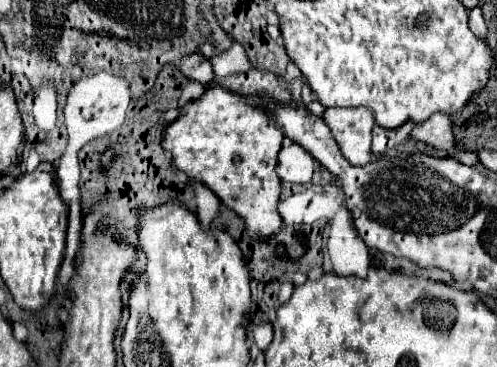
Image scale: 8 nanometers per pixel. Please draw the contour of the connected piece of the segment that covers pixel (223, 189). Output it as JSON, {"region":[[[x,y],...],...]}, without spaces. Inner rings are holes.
{"region":[[[211,86],[203,92],[199,100],[189,102],[179,110],[179,118],[167,126],[161,144],[165,150],[171,152],[173,166],[183,174],[187,174],[189,184],[199,182],[207,186],[211,192],[215,192],[221,198],[225,206],[229,206],[243,218],[247,234],[259,238],[271,238],[283,226],[283,220],[279,220],[281,216],[277,212],[281,180],[275,172],[281,140],[283,140],[283,130],[273,122],[273,118],[261,106],[255,104],[251,96],[241,96],[221,86]]]}

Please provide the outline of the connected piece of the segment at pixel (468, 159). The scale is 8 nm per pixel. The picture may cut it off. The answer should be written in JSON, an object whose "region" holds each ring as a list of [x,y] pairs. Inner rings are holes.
{"region":[[[452,148],[449,151],[449,154],[453,158],[457,158],[460,162],[463,162],[464,164],[467,164],[468,166],[473,166],[479,162],[479,159],[474,152],[462,152],[458,151],[457,149]]]}

